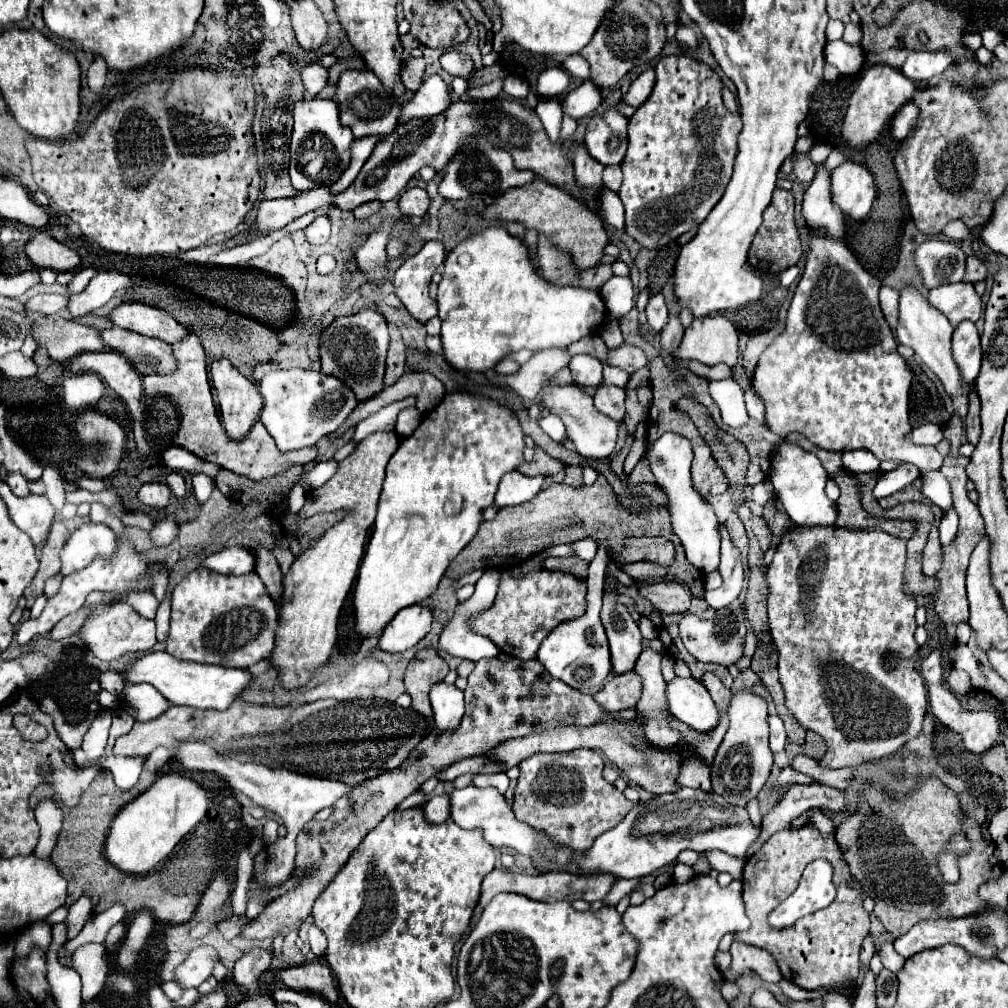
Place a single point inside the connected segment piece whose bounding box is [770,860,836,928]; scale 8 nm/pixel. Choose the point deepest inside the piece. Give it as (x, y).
(817, 888)

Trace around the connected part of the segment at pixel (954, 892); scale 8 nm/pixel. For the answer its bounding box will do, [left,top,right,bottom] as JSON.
[836,778,1002,938]

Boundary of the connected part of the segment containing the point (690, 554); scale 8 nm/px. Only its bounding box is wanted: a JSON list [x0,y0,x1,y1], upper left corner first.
[646,434,720,574]

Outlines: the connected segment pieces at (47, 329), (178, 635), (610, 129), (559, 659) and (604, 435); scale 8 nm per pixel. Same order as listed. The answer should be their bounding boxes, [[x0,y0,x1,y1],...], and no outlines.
[[32,316,104,362],[166,568,278,668],[584,104,628,166],[536,545,612,690],[542,382,618,458]]

